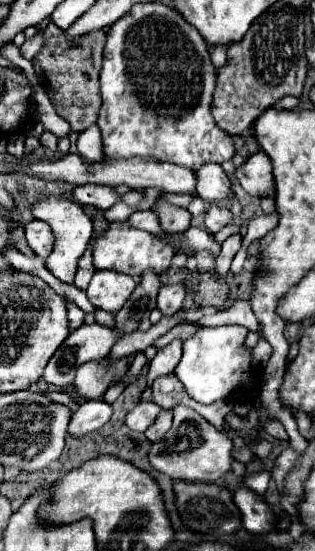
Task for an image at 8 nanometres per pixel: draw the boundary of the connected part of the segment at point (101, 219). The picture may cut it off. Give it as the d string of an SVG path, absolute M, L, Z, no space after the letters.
M95 208L95 214L91 216L91 220L93 220L93 238L95 236L101 236L107 228L109 228L109 220L103 216L103 210L99 210L99 208Z

